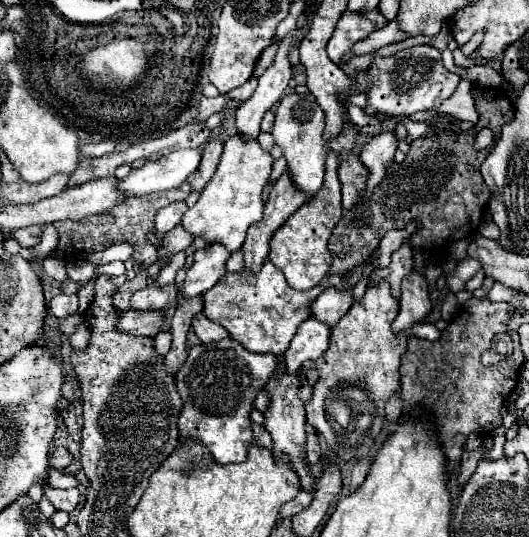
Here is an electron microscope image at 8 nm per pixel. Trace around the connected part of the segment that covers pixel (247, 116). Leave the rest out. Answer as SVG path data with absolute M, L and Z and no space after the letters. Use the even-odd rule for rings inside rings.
M298 28L292 30L284 38L284 42L276 54L274 66L268 68L260 76L258 88L254 90L254 94L246 102L242 102L242 106L236 110L236 128L244 140L256 140L258 138L262 116L286 94L288 82L292 78L292 68L288 62L288 50L300 38L302 38L302 32L298 32Z

